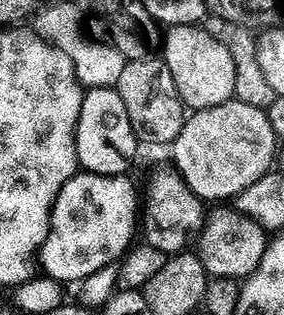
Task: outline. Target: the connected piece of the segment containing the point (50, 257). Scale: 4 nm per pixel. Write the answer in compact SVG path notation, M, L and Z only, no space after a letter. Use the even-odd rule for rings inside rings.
M76 172L71 178L67 178L63 187L59 189L59 194L55 197L55 202L51 205L51 220L47 227L47 235L43 240L42 246L37 250L37 262L43 265L42 273L48 278L56 278L60 284L78 284L82 282L85 276L89 276L93 272L97 272L103 266L110 266L117 259L125 254L128 248L132 245L133 239L131 236L137 230L137 212L135 216L135 190L130 182L130 177L127 174L89 174L86 172Z

